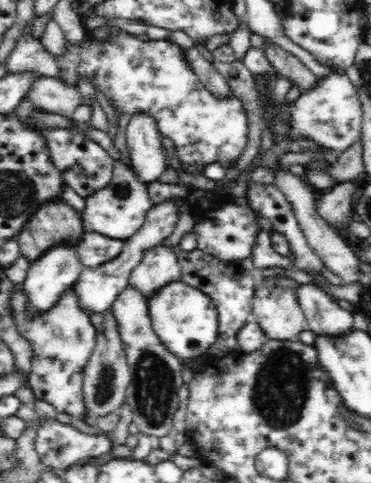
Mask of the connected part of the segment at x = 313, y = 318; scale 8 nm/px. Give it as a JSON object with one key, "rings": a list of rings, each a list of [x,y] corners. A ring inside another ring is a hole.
{"rings":[[[311,283],[298,289],[298,301],[305,311],[309,328],[314,333],[328,339],[337,339],[354,330],[353,310],[338,306],[337,302],[329,299],[324,291]]]}

